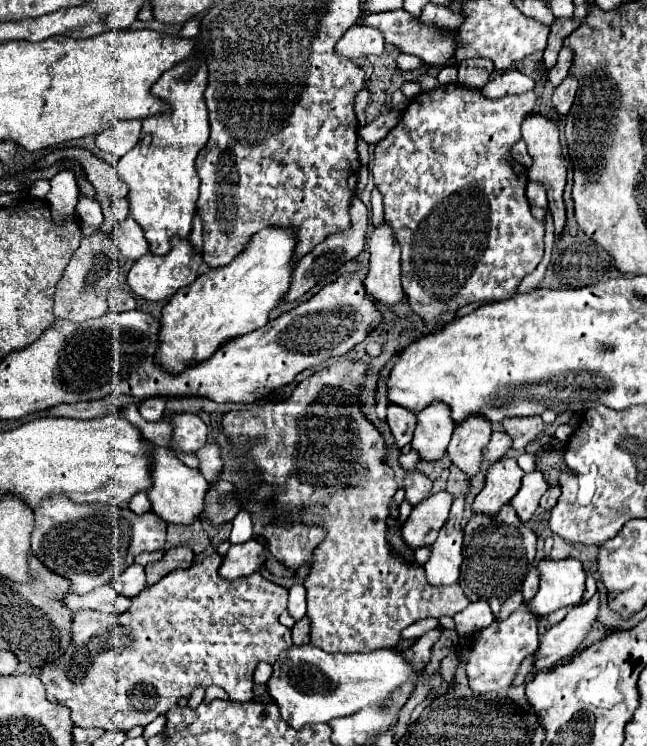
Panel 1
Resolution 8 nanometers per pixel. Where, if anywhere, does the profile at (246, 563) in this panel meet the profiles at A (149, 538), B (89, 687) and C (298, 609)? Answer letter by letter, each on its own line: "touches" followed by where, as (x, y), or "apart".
A: apart
B: touches (231, 578)
C: apart

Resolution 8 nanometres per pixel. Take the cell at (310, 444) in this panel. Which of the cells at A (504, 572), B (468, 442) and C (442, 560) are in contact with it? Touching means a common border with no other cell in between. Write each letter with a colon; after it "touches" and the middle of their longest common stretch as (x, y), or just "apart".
A: touches (464, 591)
B: apart
C: touches (432, 583)

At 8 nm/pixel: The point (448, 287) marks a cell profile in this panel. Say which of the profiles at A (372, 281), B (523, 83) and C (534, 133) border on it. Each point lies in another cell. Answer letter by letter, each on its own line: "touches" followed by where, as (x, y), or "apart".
A: touches (400, 255)
B: touches (504, 95)
C: touches (523, 122)

